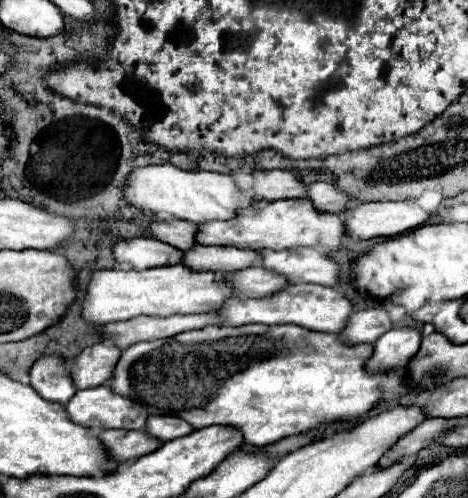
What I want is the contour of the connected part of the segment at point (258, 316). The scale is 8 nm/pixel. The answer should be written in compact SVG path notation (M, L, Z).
M312 283L288 285L284 291L276 293L274 297L266 297L266 299L228 299L224 307L218 311L218 315L224 317L224 325L294 323L294 325L302 325L312 331L326 331L326 333L342 331L342 327L346 327L346 319L350 319L352 313L354 313L354 305L344 293L332 287L312 285Z

